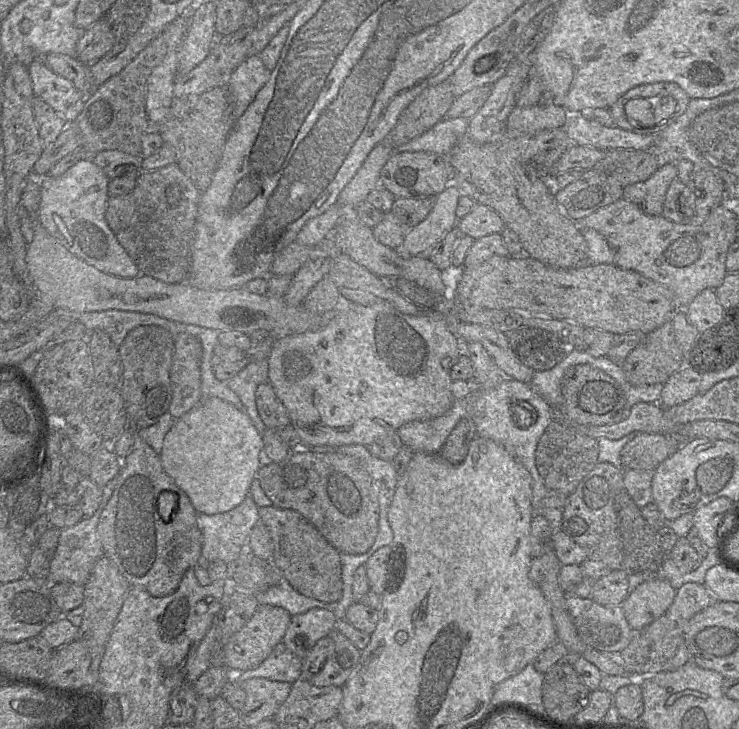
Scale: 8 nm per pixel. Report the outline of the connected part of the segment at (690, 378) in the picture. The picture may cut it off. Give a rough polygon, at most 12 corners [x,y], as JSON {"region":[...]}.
{"region":[[684,365],[663,383],[658,404],[670,408],[698,393],[700,372]]}

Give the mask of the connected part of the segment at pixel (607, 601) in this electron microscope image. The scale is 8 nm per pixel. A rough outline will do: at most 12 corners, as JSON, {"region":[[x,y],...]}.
{"region":[[613,570],[593,584],[590,599],[620,606],[628,574]]}

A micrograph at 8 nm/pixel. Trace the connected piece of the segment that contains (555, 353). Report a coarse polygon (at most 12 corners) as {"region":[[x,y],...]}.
{"region":[[536,327],[507,333],[518,360],[534,371],[553,368],[568,347]]}

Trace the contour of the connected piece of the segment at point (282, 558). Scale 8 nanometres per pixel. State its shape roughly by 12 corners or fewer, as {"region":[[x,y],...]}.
{"region":[[259,508],[272,562],[302,595],[342,597],[340,552],[300,513]]}

